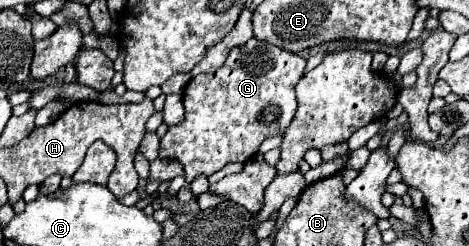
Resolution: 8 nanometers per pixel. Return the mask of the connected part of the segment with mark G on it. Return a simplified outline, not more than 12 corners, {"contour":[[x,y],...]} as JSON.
{"contour":[[251,38],[183,92],[175,158],[197,174],[247,162],[297,110],[301,56]]}

